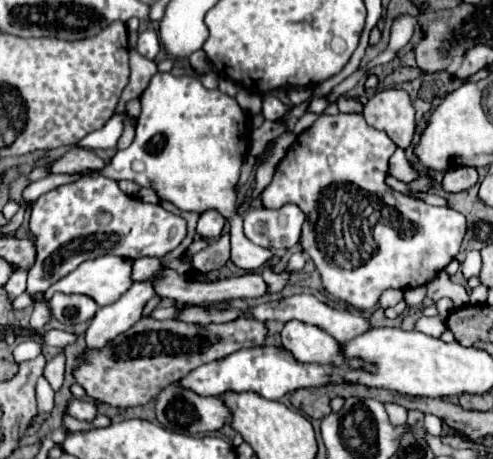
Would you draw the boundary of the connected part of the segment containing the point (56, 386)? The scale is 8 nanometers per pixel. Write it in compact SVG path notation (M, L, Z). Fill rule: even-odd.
M56 354L48 364L46 364L46 380L50 382L52 390L60 390L62 382L64 382L64 366L66 366L66 356L64 354Z

